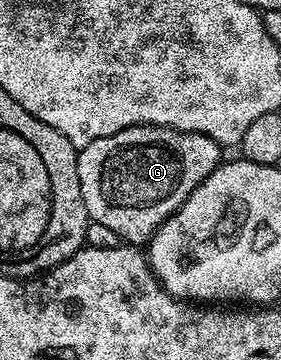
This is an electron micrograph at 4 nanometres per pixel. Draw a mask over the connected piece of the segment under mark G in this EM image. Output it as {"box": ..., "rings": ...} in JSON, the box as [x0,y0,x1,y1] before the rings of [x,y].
{"box":[77,124,222,245],"rings":[[[136,124],[127,130],[119,130],[119,134],[95,138],[95,142],[80,149],[77,154],[79,186],[89,219],[103,222],[103,226],[115,230],[115,234],[119,234],[126,245],[144,245],[152,240],[158,226],[178,212],[186,198],[222,163],[221,152],[222,145],[210,136],[174,128],[156,128],[154,124]]]}

